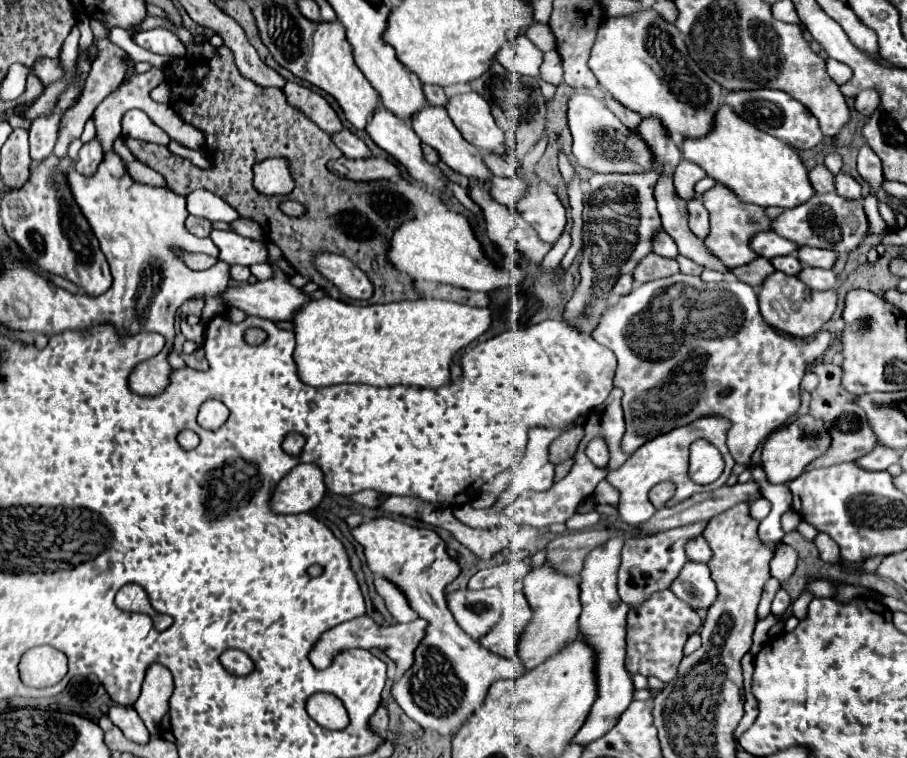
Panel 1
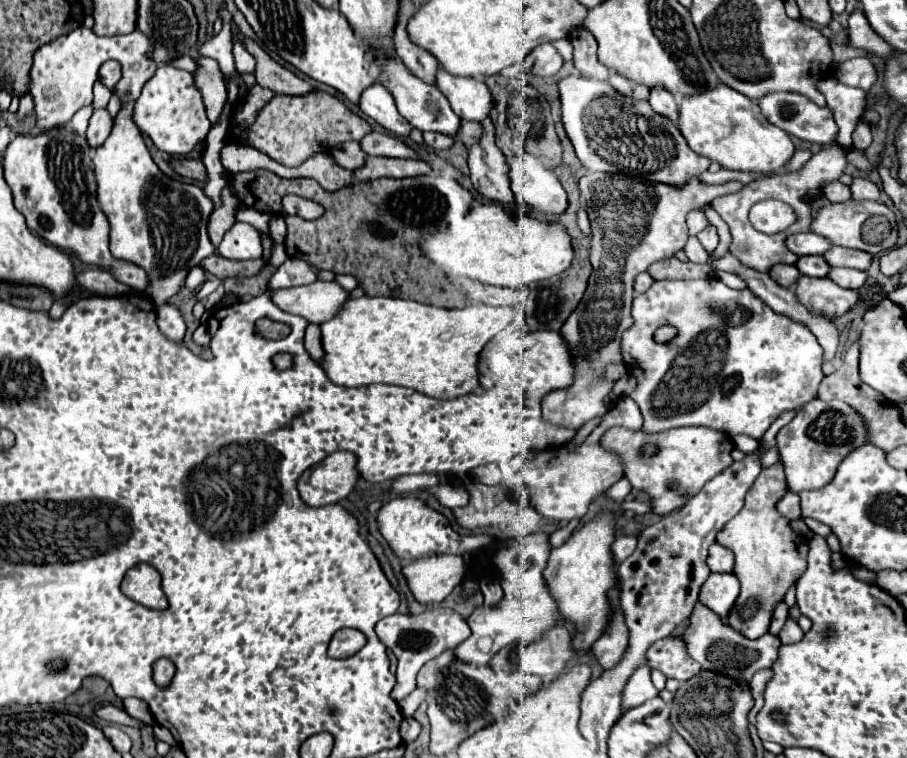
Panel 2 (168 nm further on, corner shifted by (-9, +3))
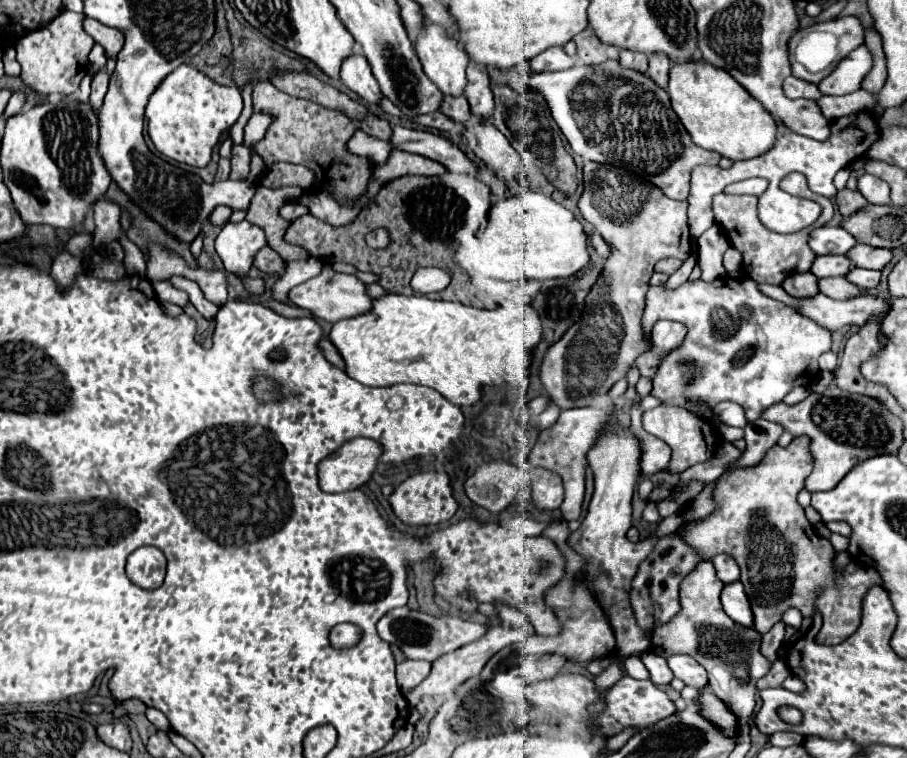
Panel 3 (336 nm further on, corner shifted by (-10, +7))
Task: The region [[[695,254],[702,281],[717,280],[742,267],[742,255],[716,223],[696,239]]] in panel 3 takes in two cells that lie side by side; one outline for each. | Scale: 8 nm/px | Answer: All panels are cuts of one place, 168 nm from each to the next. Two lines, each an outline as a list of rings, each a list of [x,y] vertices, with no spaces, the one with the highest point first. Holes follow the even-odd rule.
[[[716,223],[696,239],[695,254],[702,281],[714,281],[727,275],[722,256],[730,246],[731,242],[726,237],[723,228],[717,226]]]
[[[730,246],[730,248],[728,248],[722,258],[723,266],[727,272],[727,275],[732,273],[733,271],[741,269],[742,255],[733,246]]]

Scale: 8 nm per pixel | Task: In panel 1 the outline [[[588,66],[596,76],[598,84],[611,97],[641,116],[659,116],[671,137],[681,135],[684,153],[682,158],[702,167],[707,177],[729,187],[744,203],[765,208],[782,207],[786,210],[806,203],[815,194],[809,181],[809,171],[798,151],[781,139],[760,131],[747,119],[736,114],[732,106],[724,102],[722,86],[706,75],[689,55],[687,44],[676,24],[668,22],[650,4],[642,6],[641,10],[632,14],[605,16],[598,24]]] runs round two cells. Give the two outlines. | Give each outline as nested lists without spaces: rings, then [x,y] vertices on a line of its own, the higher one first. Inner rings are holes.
[[[650,4],[642,6],[641,10],[632,14],[605,16],[598,24],[588,66],[607,94],[641,116],[659,116],[669,135],[672,137],[679,134],[682,140],[707,135],[712,128],[715,111],[724,102],[722,86],[714,82],[694,62],[676,24],[668,22]]]
[[[726,102],[715,111],[712,128],[707,135],[681,142],[684,153],[682,158],[702,167],[707,177],[729,187],[744,203],[765,208],[782,207],[786,210],[806,203],[815,194],[809,181],[809,171],[798,151],[781,139],[760,131],[747,119],[736,114]]]

